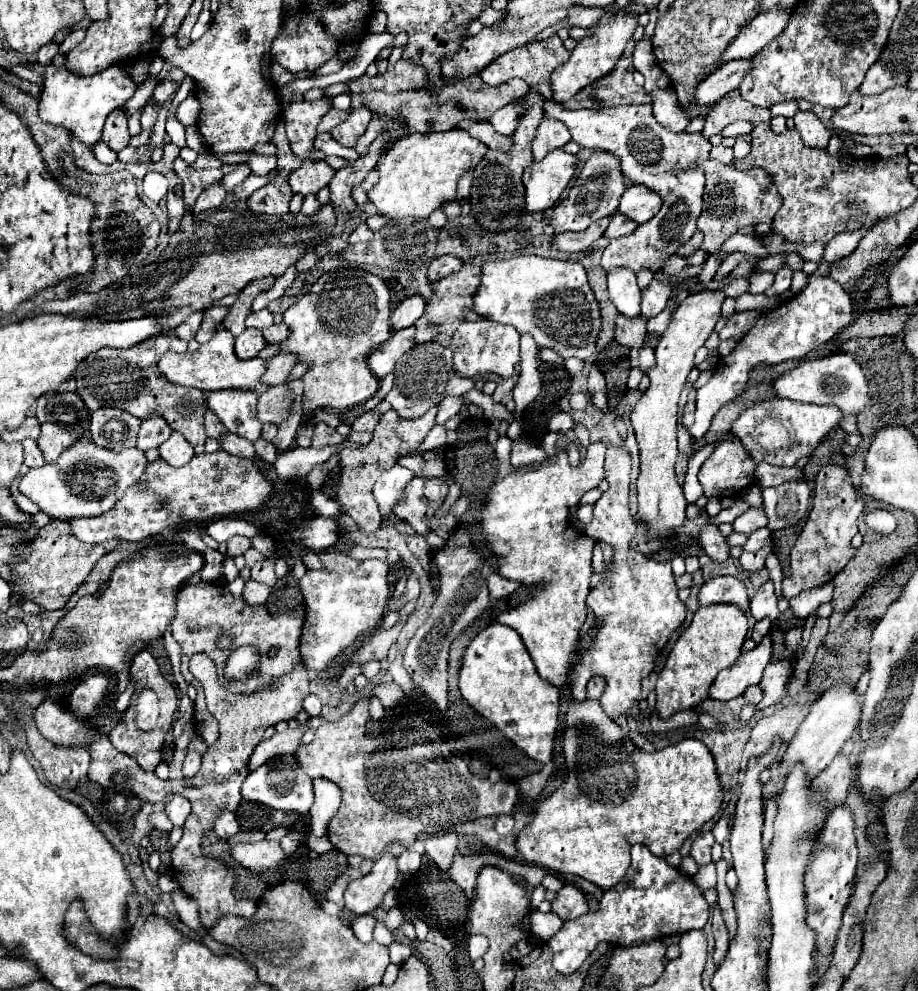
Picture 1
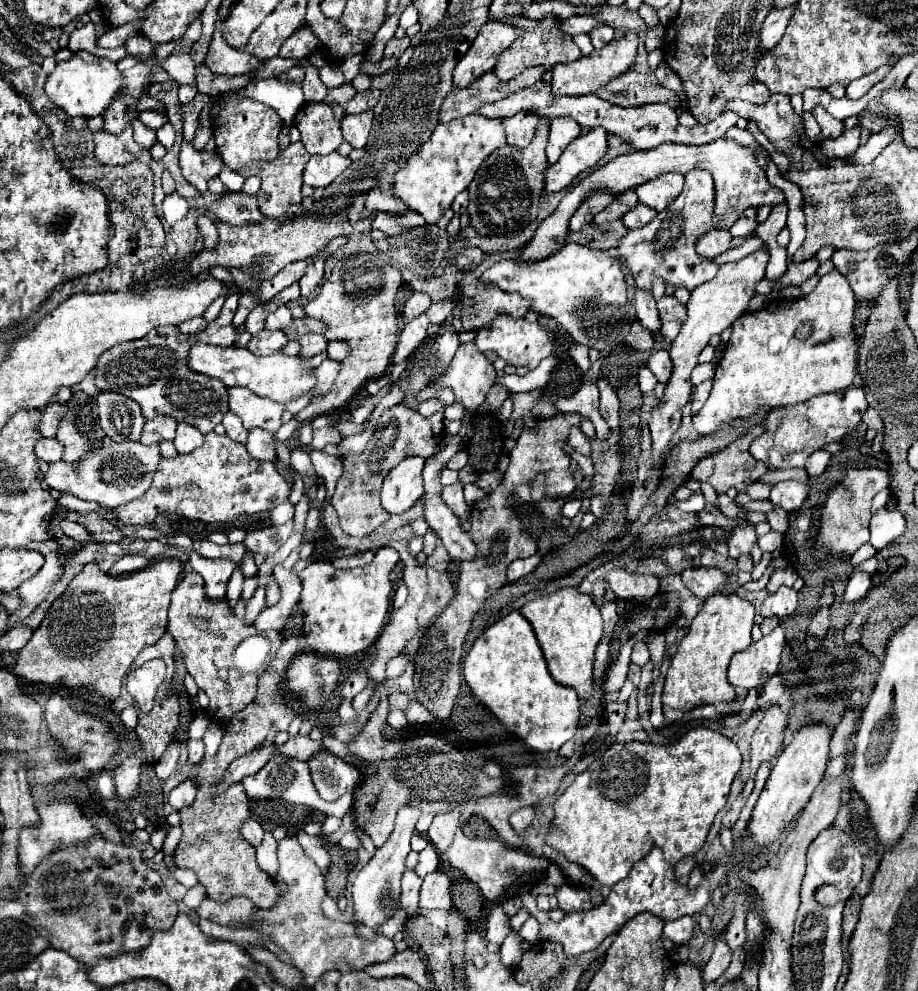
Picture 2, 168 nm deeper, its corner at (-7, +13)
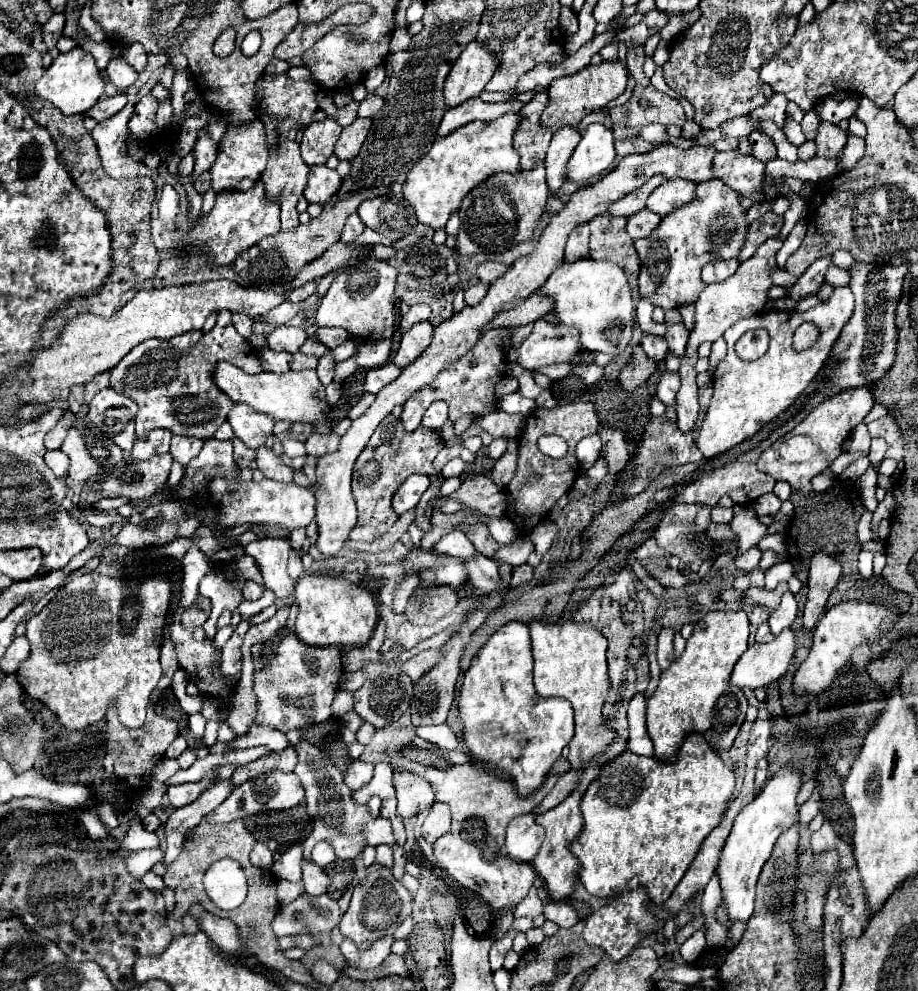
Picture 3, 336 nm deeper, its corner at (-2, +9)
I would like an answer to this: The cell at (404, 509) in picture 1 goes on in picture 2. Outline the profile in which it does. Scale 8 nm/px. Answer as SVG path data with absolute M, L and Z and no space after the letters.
M455 436L450 444L447 444L435 458L431 460L425 460L425 468L423 468L423 480L425 480L425 494L423 494L423 510L425 510L425 522L429 524L429 528L443 540L443 546L447 548L449 556L453 560L463 560L463 558L473 558L475 556L475 544L471 544L471 538L467 538L467 534L463 532L463 528L459 526L459 518L449 510L449 506L441 500L441 490L443 490L443 484L439 480L439 474L441 474L441 468L445 468L447 460L459 452L459 436Z

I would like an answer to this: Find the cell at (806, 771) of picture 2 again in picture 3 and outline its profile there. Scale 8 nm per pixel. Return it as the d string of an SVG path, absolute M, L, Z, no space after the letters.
M788 768L780 770L780 774L772 776L762 790L760 796L756 796L734 820L732 832L724 842L724 848L720 852L720 858L716 862L716 876L720 880L722 888L722 906L728 914L730 922L748 922L754 908L754 886L758 880L758 874L766 860L772 854L772 848L776 844L776 838L788 830L794 824L796 818L796 796L802 786L802 774L792 772Z

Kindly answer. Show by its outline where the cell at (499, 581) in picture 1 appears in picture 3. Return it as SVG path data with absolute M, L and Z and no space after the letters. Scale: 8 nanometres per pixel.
M520 564L520 566L514 566L512 570L512 588L518 588L518 586L526 586L532 582L532 576L534 576L534 568L528 566L528 564Z

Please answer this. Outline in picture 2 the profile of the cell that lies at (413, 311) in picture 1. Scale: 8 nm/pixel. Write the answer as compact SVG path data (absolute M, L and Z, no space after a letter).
M413 292L411 298L405 302L405 308L403 308L403 318L405 320L413 320L415 316L423 314L431 304L431 298L429 294L425 292Z

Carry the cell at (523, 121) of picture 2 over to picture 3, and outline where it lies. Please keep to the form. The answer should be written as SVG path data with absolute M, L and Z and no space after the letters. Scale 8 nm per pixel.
M536 92L534 98L522 106L522 126L514 134L514 148L520 154L524 170L532 170L538 160L544 160L552 132L540 124L540 114L548 104L548 92Z

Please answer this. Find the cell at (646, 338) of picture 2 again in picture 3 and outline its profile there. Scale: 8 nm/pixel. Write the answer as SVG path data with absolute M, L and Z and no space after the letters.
M636 346L630 364L620 374L620 386L628 394L632 394L638 386L644 386L654 372L656 372L656 362L646 358L646 354L642 354L642 346Z

